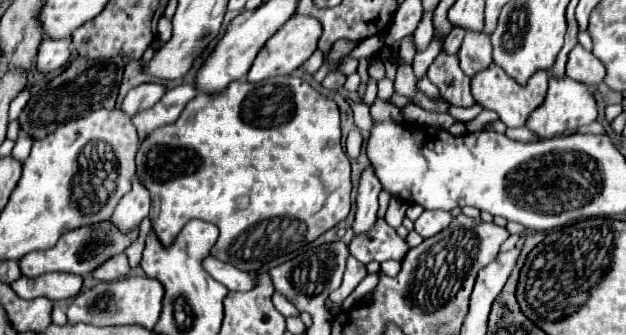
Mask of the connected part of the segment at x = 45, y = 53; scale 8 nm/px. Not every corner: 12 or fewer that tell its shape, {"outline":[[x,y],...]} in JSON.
{"outline":[[72,37],[44,39],[38,71],[54,71],[74,55]]}

